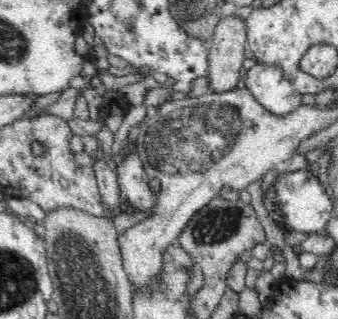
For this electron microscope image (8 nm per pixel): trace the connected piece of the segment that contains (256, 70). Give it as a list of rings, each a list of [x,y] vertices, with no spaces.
[[[257,62],[245,73],[241,82],[251,91],[257,103],[274,116],[287,116],[302,105],[302,94],[295,90],[279,67]]]

